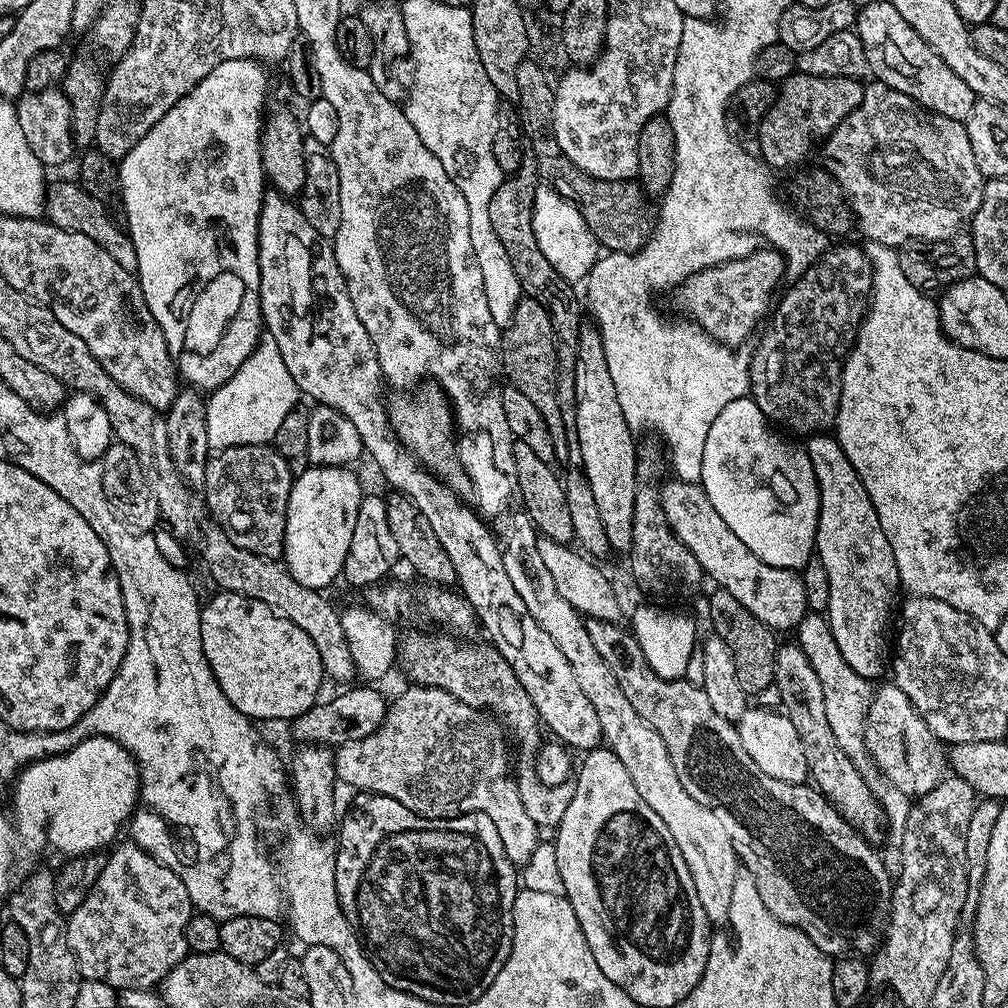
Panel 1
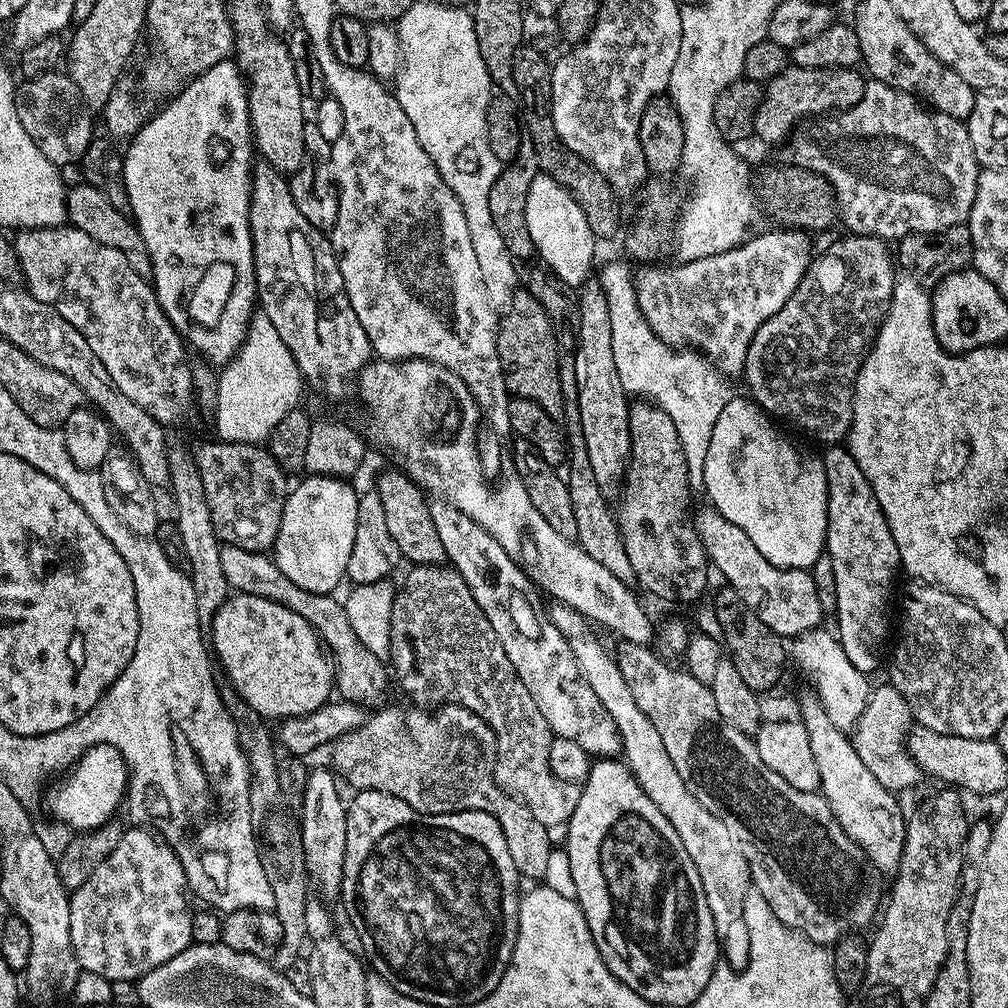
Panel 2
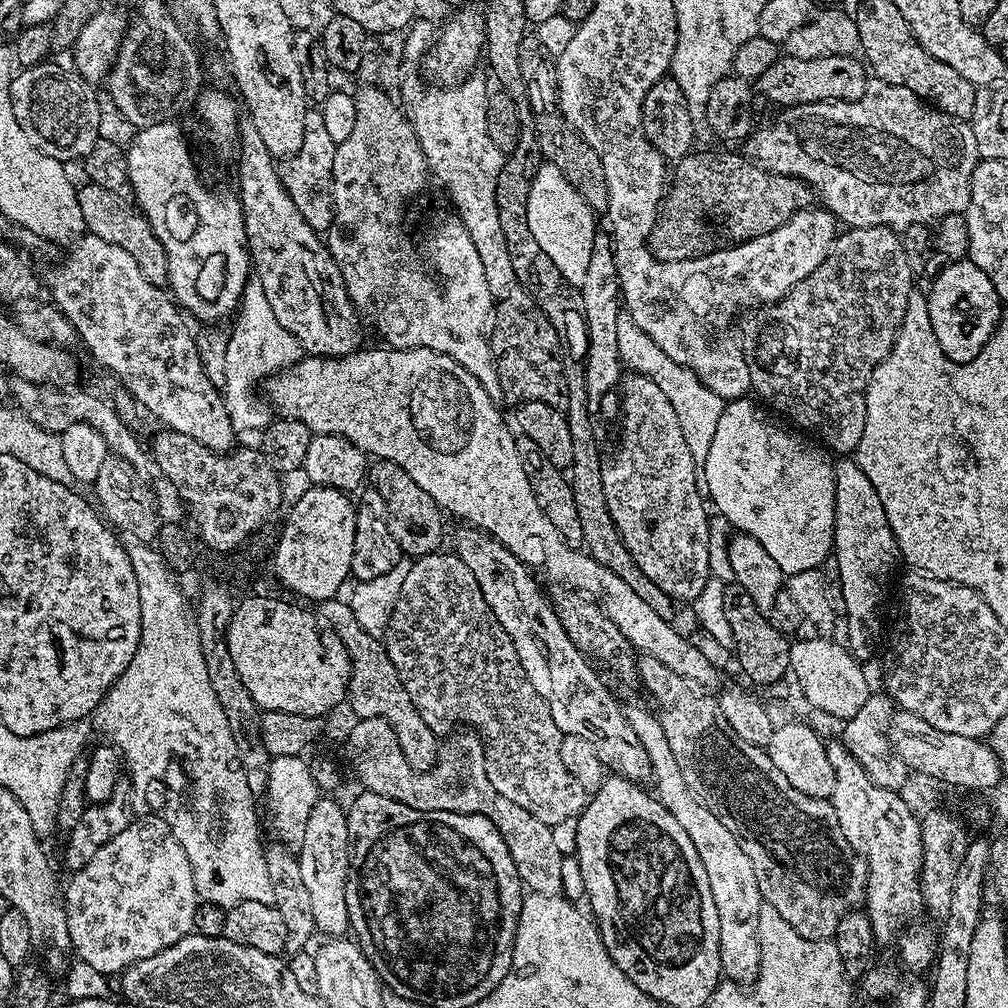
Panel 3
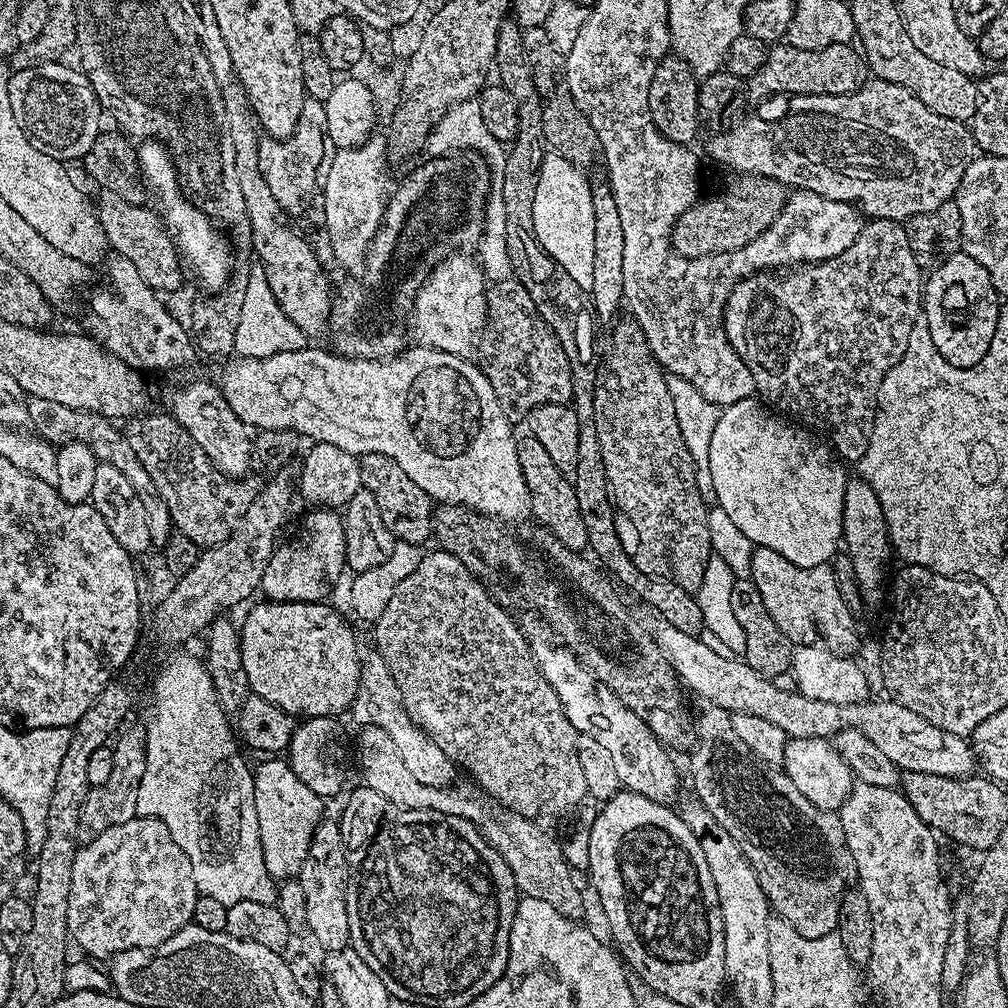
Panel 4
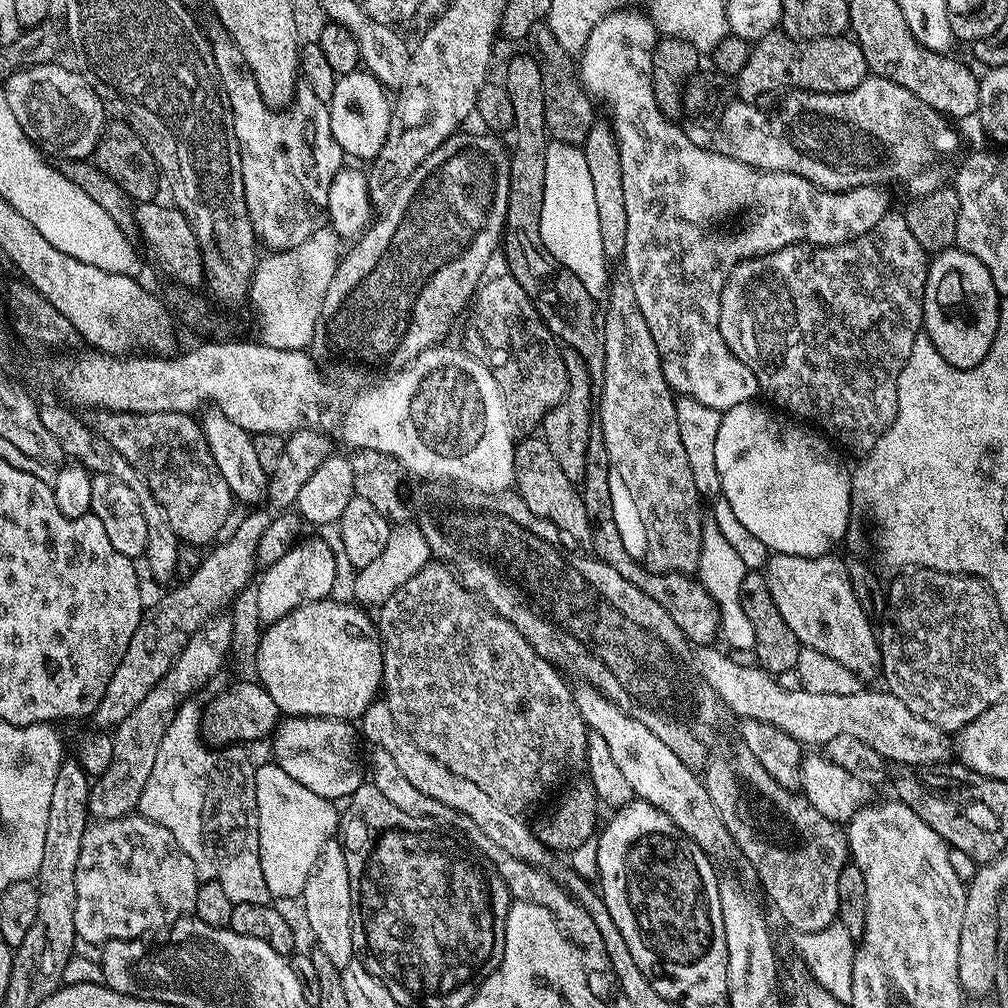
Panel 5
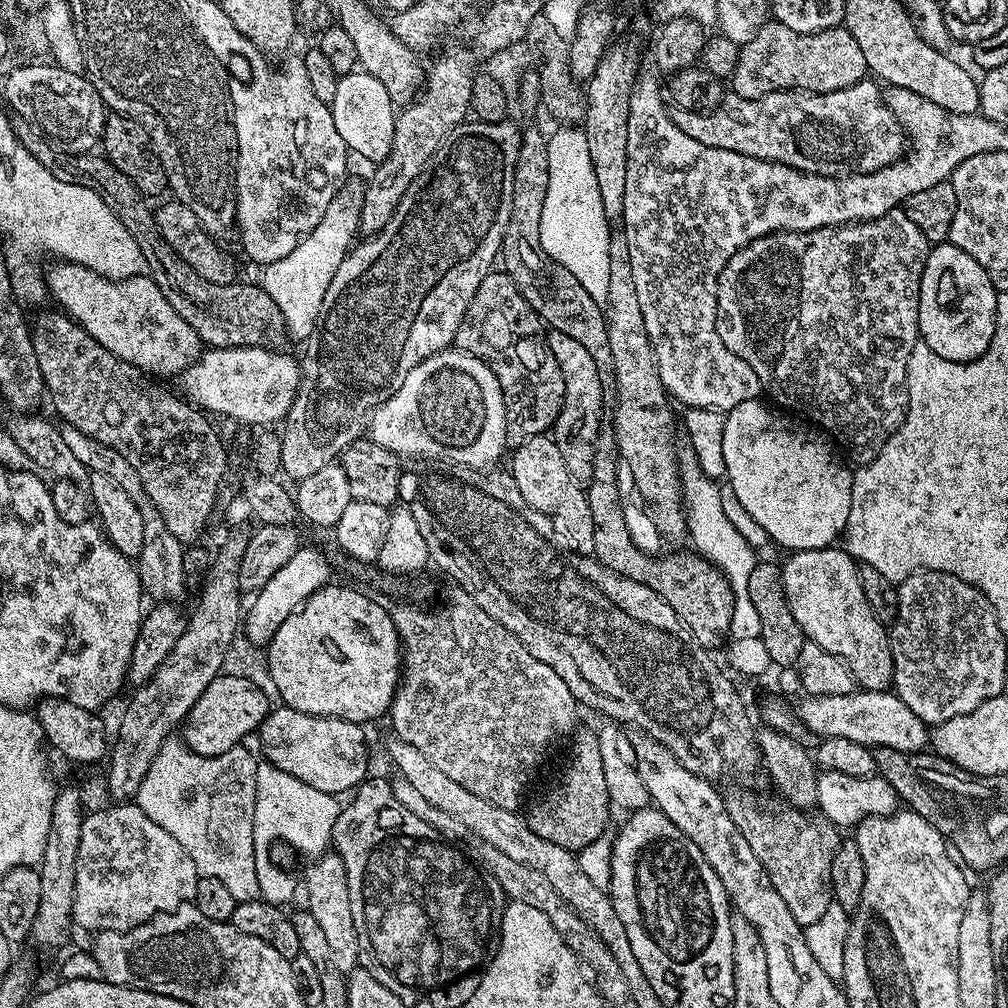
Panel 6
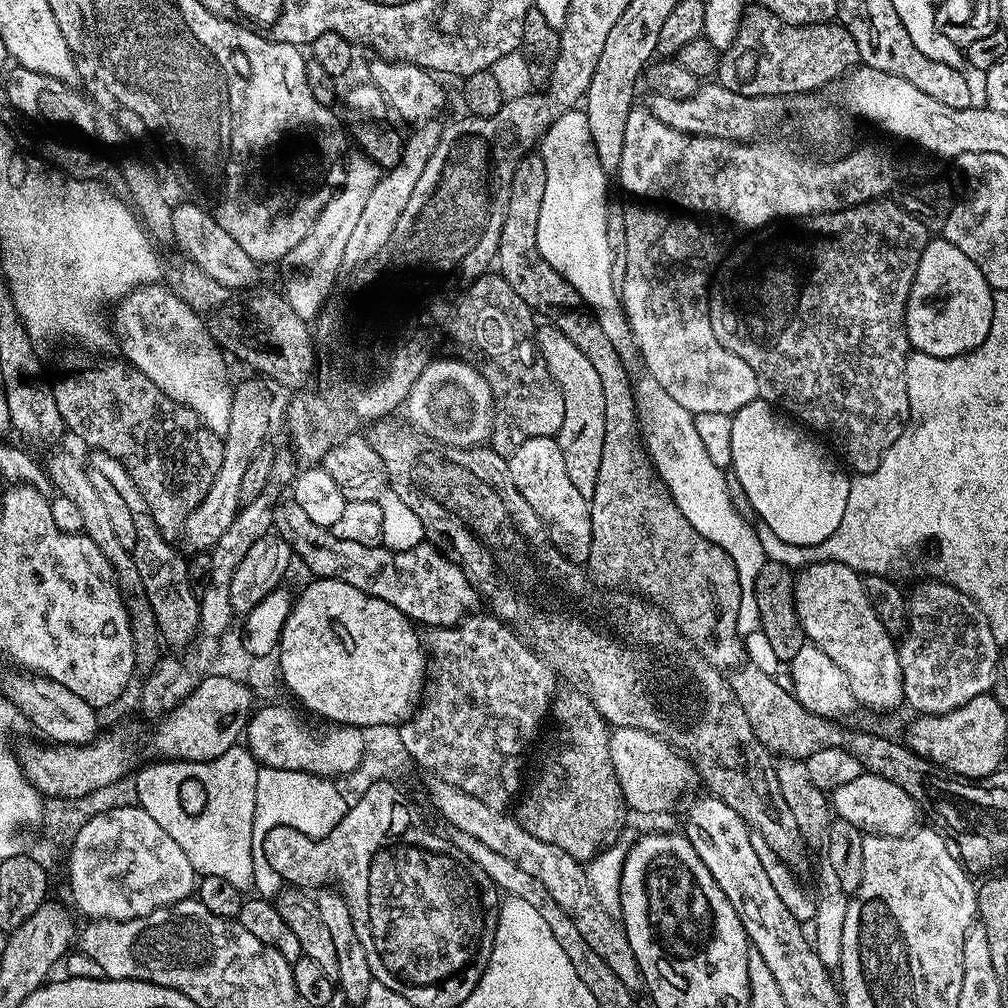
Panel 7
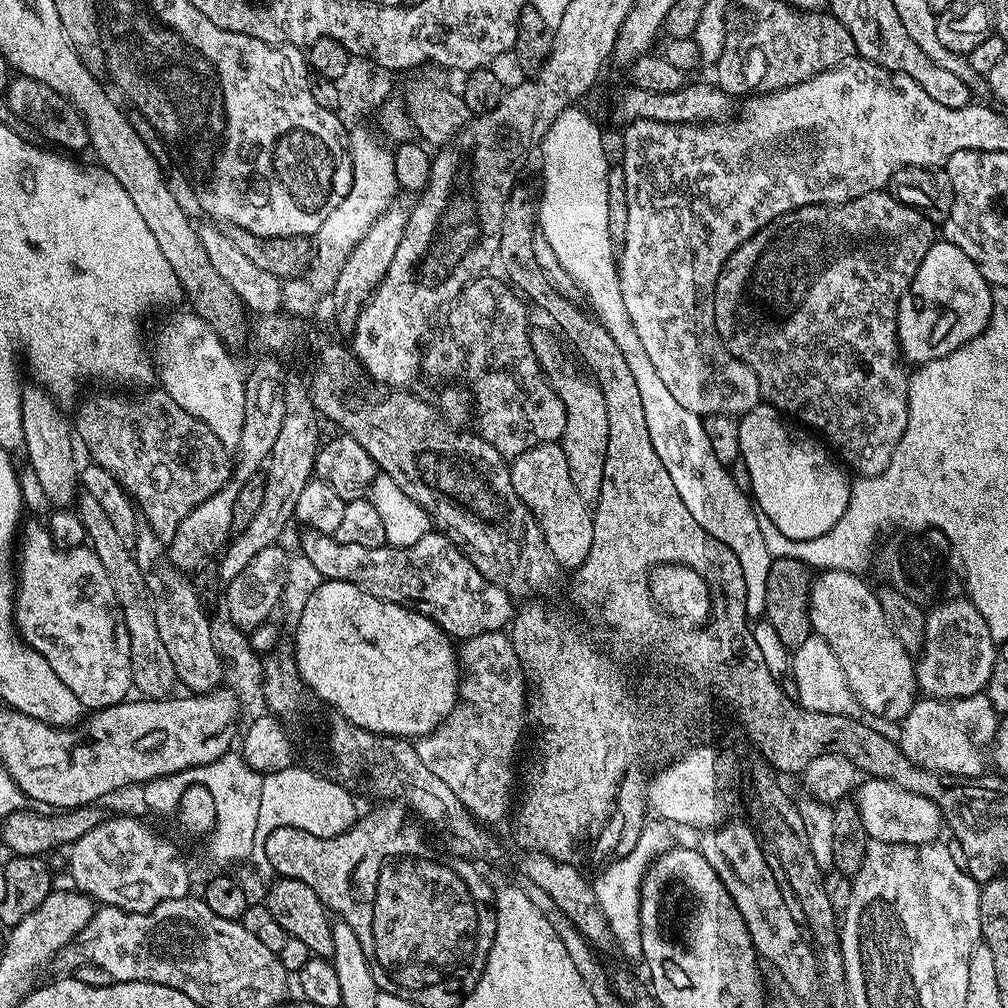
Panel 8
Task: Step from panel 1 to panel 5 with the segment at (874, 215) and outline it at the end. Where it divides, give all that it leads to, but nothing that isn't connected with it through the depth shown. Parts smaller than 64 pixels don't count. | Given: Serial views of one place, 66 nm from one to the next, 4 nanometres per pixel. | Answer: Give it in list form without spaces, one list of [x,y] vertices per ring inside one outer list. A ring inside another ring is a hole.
[[[870,74],[848,92],[792,90],[785,96],[784,105],[772,113],[763,112],[759,103],[737,98],[711,127],[699,122],[687,125],[690,142],[764,172],[798,174],[828,192],[897,180],[909,184],[916,194],[933,187],[936,159],[950,155],[960,144],[959,134],[945,117],[925,108],[910,90],[881,76]]]

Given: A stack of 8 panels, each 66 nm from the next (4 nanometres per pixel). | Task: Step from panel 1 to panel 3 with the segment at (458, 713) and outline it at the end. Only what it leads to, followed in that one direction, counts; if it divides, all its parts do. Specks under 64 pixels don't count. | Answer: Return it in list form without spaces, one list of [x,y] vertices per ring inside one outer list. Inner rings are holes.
[[[362,719],[353,723],[346,738],[346,756],[365,791],[394,798],[411,809],[458,814],[478,814],[490,818],[502,834],[514,858],[521,885],[529,893],[547,896],[563,893],[562,862],[564,856],[556,845],[557,834],[528,810],[502,798],[487,777],[484,741],[475,731],[460,730],[441,743],[436,763],[429,769],[417,769],[398,746],[397,735],[384,719]]]

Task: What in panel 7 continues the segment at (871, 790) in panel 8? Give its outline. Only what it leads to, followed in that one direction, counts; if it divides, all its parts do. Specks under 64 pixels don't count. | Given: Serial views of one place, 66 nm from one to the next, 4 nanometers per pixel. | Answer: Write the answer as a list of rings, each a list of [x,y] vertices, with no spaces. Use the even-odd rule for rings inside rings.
[[[861,774],[842,786],[831,789],[832,811],[839,819],[854,822],[854,826],[868,834],[881,836],[907,836],[921,823],[921,805],[902,786],[894,786],[881,776]]]

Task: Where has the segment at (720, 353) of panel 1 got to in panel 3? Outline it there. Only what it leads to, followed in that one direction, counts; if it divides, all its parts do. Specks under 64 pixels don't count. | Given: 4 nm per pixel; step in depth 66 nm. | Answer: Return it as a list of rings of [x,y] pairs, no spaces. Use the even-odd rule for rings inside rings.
[[[622,314],[618,318],[618,350],[622,353],[633,373],[637,376],[650,378],[666,398],[670,398],[670,406],[674,406],[674,414],[678,414],[678,426],[682,426],[682,435],[690,446],[691,457],[698,466],[703,466],[710,455],[710,446],[714,442],[714,433],[718,431],[718,418],[722,418],[722,410],[726,401],[714,394],[686,366],[678,366],[632,321],[632,317]]]

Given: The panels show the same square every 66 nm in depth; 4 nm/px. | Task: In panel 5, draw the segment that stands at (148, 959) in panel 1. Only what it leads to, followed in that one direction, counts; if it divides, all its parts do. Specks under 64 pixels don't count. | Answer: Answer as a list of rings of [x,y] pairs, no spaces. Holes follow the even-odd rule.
[[[139,814],[89,823],[82,838],[82,850],[76,863],[76,900],[74,930],[81,941],[103,946],[110,940],[139,940],[155,928],[167,929],[189,915],[196,906],[198,877],[191,858],[174,842],[166,826],[158,826]]]

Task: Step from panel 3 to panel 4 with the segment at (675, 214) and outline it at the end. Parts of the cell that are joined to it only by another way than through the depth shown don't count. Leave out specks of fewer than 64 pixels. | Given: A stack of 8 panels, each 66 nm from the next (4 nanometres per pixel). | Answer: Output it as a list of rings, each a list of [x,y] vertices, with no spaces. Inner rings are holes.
[[[737,175],[725,192],[717,196],[697,199],[681,214],[672,227],[672,251],[680,256],[698,258],[712,256],[716,252],[737,252],[742,246],[750,246],[782,214],[790,195],[789,189],[774,178]]]

